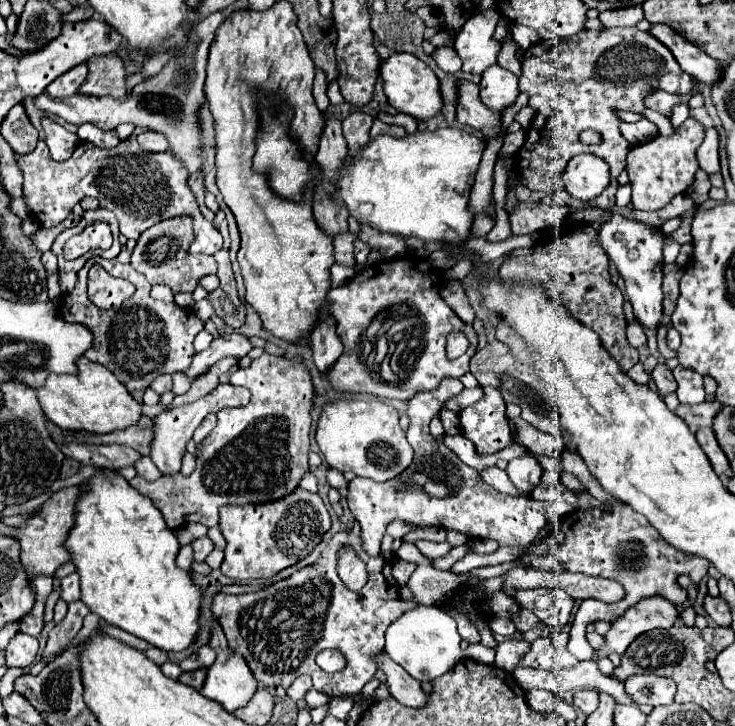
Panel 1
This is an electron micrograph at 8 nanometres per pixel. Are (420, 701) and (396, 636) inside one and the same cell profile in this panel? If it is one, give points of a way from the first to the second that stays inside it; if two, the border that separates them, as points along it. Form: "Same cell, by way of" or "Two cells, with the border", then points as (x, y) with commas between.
Two cells, with the border (384, 652), (387, 653), (387, 655), (397, 665), (400, 665), (407, 673), (409, 673), (409, 675), (413, 677), (413, 679), (416, 679), (421, 683)

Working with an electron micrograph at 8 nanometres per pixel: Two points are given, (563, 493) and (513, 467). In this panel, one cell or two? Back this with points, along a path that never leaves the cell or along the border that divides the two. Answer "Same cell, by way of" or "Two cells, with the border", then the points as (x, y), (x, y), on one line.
Two cells, with the border (530, 496), (534, 488), (539, 486), (541, 477), (544, 475), (543, 466), (539, 463), (536, 456)

